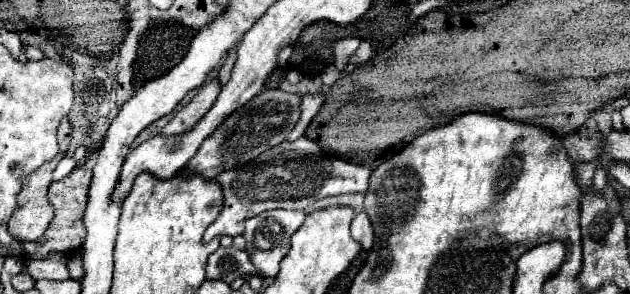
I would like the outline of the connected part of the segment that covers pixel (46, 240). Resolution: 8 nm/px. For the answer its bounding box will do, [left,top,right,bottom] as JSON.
[22,154,96,260]

